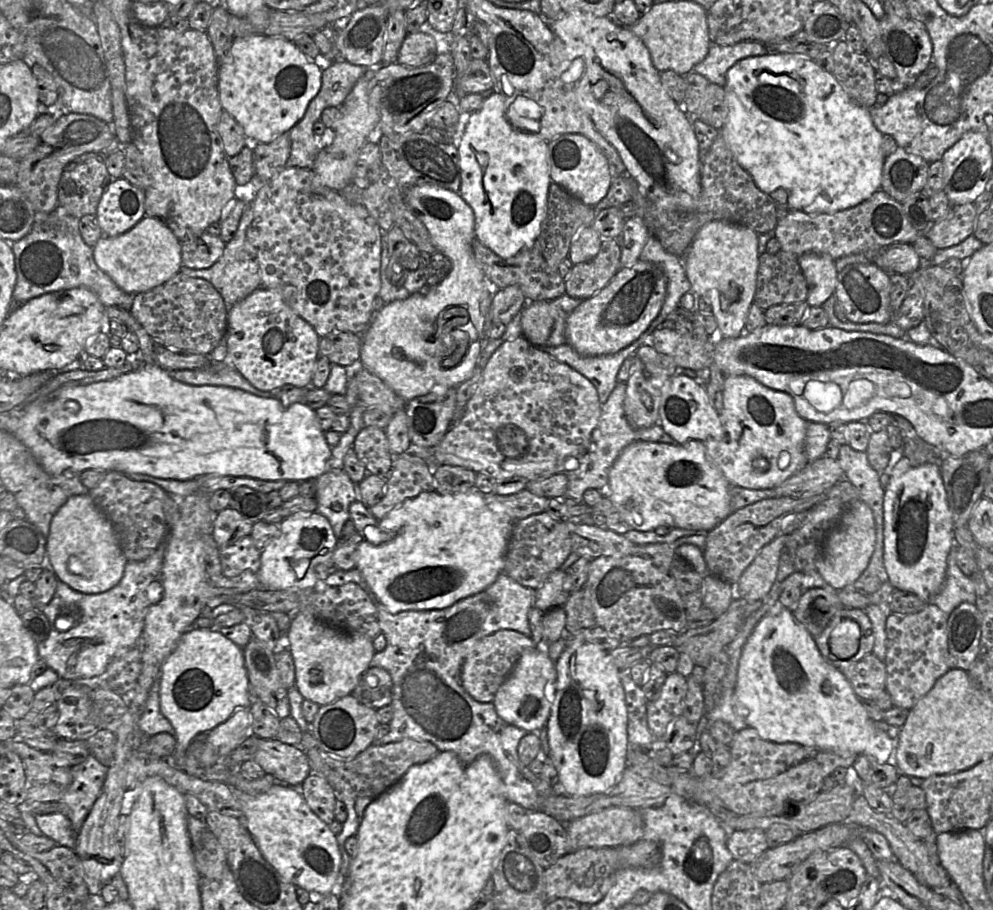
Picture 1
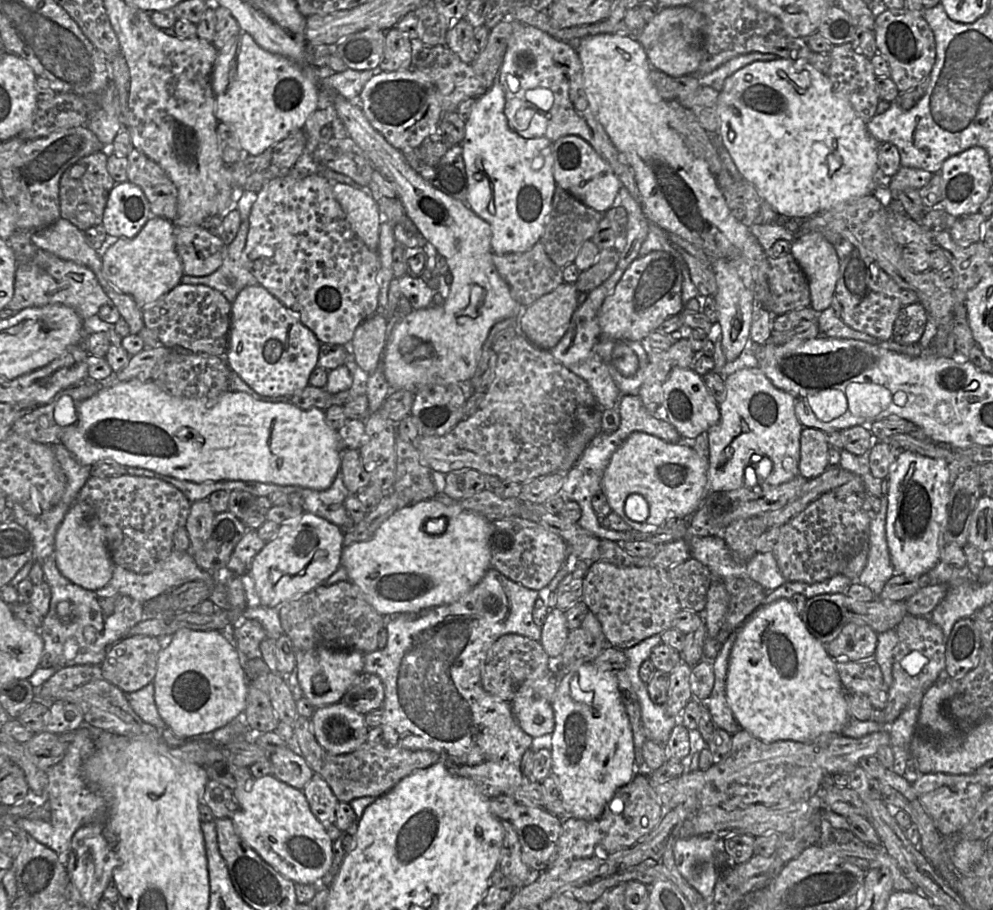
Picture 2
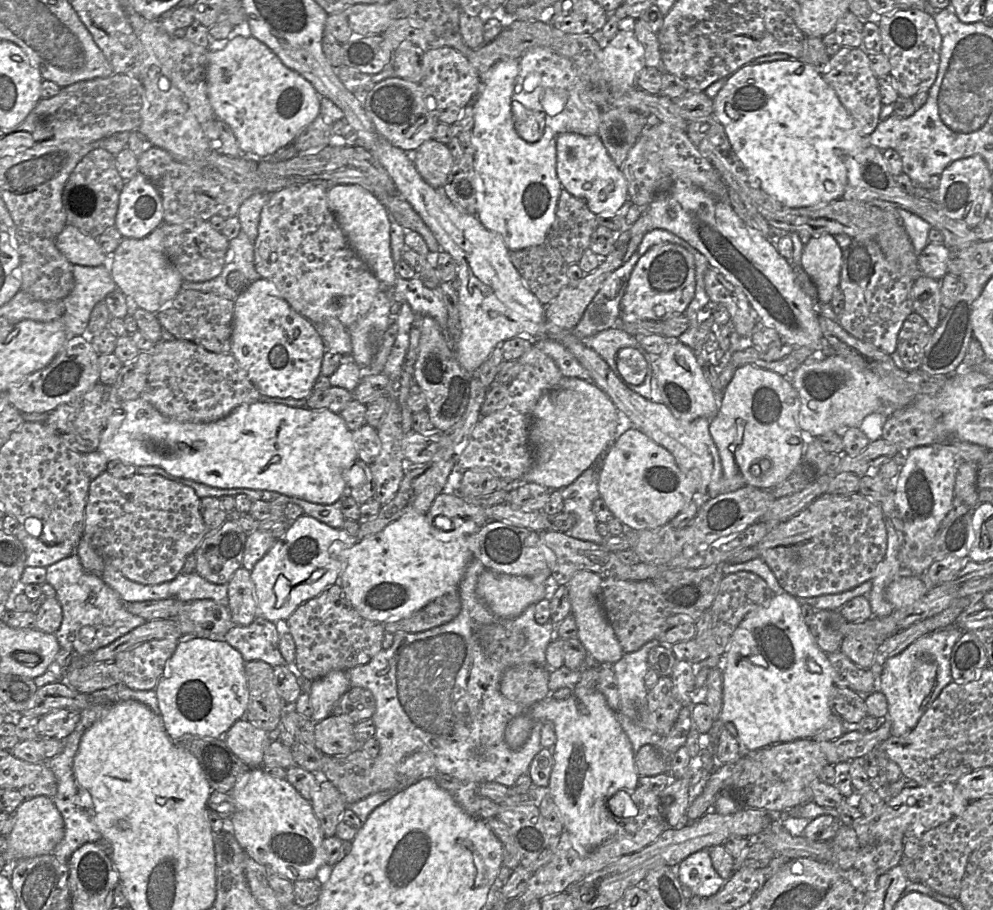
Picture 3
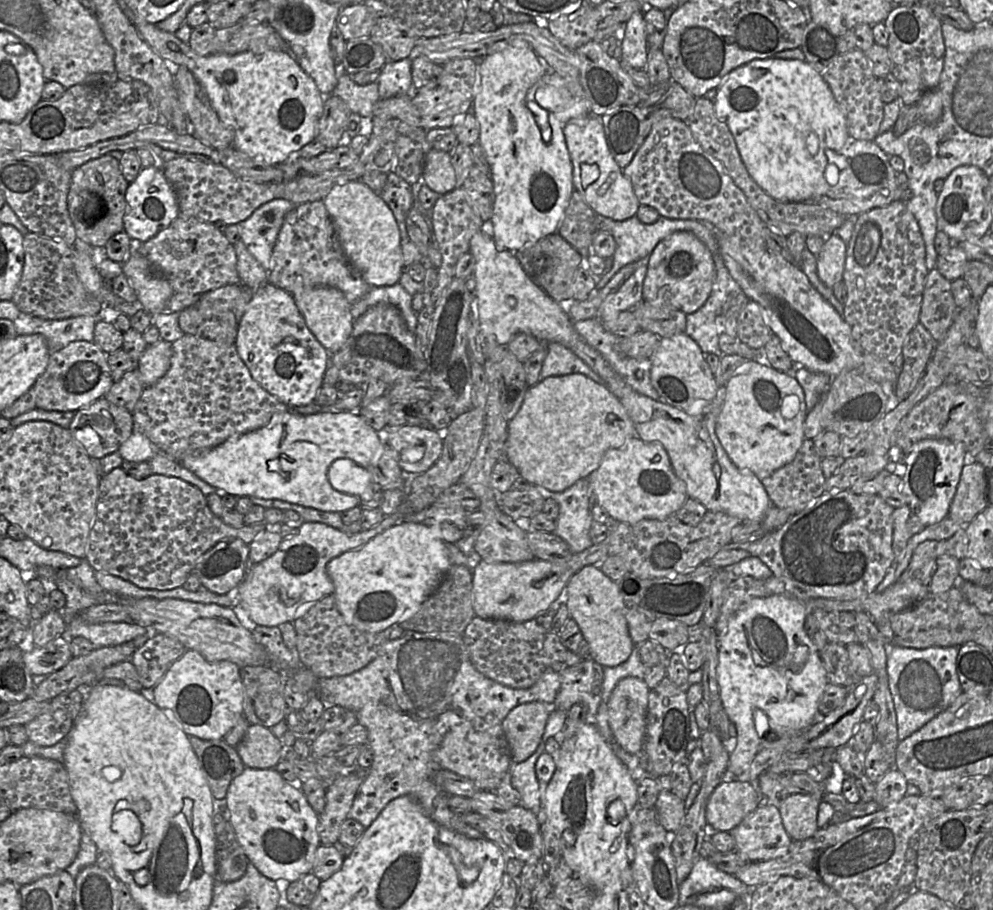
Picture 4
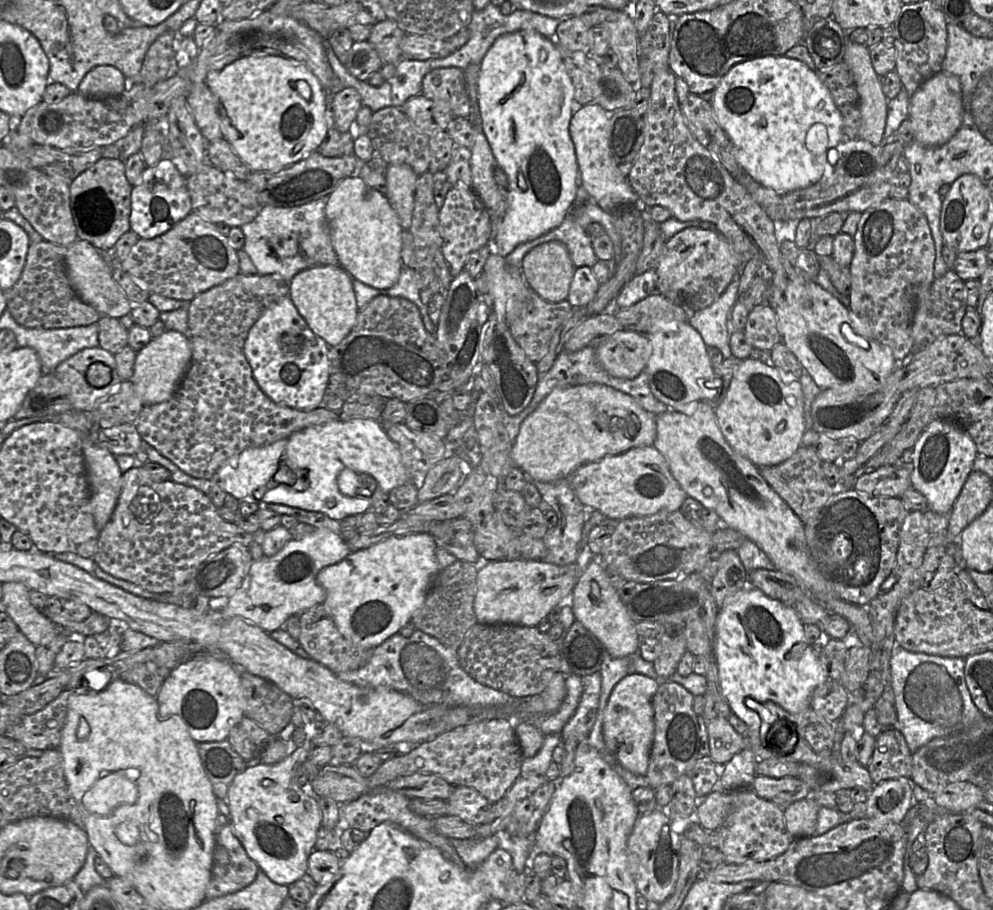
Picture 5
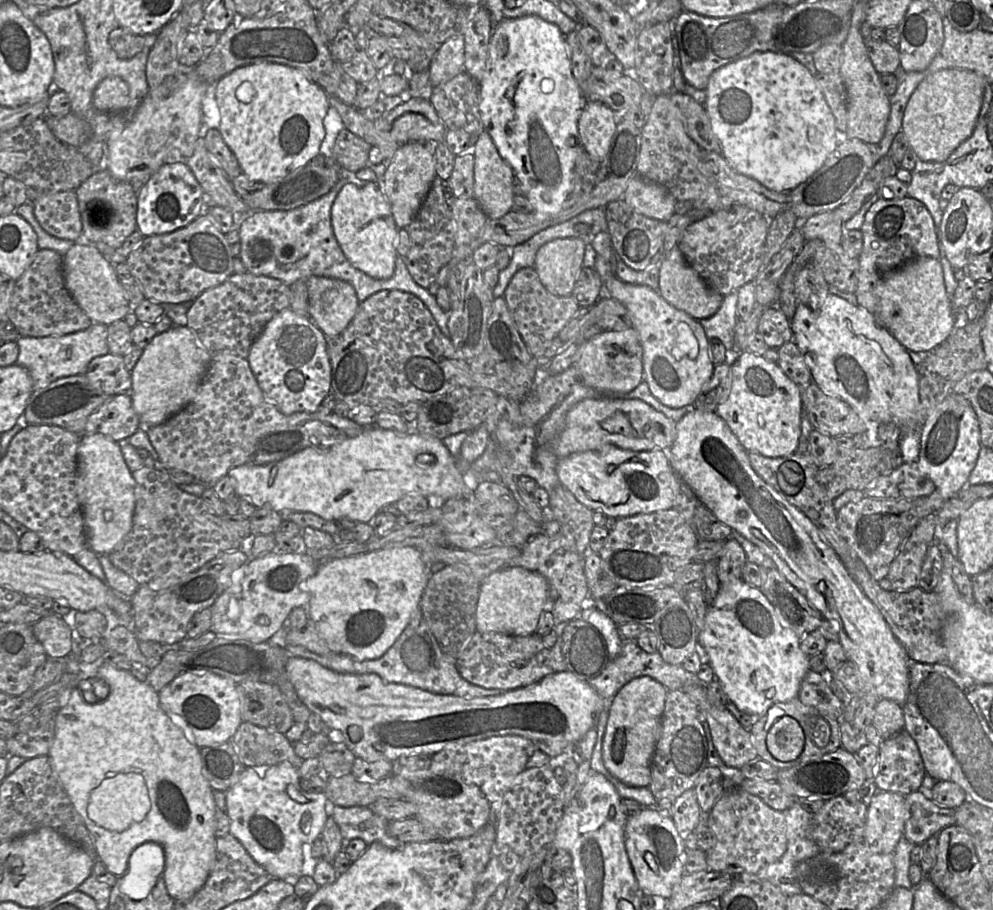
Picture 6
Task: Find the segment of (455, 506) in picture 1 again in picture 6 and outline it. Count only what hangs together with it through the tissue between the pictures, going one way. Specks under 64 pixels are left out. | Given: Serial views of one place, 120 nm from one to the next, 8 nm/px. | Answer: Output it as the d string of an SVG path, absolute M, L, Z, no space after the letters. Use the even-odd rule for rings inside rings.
M413 546L385 547L361 553L359 555L334 559L319 564L317 572L301 583L301 589L310 594L310 601L308 603L308 618L313 619L320 636L325 640L331 652L351 655L359 660L372 660L383 656L407 628L414 612L420 608L420 600L430 578L430 567L424 562L421 551Z

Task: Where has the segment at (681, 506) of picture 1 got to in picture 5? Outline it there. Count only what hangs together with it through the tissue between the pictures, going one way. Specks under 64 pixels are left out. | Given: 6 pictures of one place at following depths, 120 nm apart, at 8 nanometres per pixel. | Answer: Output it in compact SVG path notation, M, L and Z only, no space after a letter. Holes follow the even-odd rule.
M653 446L632 448L622 454L608 455L596 462L587 463L573 472L568 480L586 508L598 510L616 520L651 516L661 511L678 511L687 498L687 494L670 472L665 457Z

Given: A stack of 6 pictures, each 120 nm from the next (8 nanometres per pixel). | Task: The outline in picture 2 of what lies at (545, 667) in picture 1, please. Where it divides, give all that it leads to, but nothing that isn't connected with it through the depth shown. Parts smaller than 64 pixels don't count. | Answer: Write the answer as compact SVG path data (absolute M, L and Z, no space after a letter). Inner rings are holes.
M537 670L519 686L510 703L517 723L532 738L553 732L552 698L557 687L554 673Z

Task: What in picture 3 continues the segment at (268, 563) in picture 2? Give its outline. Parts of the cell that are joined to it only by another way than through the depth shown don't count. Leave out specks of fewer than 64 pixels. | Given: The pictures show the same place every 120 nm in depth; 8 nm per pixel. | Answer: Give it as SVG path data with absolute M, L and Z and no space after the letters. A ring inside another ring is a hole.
M305 514L290 521L286 534L277 539L250 571L257 597L258 615L273 623L287 620L301 604L336 584L340 579L341 562L328 553L328 548L334 541L342 542L344 550L359 540L343 528L330 527Z

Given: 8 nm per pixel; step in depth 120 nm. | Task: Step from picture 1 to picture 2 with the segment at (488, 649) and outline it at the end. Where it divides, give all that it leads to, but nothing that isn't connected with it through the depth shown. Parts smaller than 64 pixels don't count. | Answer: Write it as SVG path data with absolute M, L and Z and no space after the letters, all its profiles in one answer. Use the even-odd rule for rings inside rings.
M505 634L492 645L481 670L481 684L490 695L511 703L519 686L537 670L548 669L549 656L539 641L518 634Z

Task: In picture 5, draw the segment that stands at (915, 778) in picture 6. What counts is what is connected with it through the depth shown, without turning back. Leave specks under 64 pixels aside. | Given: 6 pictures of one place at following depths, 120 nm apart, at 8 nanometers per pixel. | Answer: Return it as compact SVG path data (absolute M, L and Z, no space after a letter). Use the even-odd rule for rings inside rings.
M885 728L876 738L875 749L866 767L875 785L912 775L912 752L897 728Z

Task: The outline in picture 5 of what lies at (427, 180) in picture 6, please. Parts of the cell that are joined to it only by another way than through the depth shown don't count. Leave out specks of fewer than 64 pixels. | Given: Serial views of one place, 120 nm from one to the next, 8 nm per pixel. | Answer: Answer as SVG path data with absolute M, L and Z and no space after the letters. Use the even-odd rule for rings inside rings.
M389 164L385 170L386 197L403 229L409 229L414 209L415 184L418 176L408 164Z

